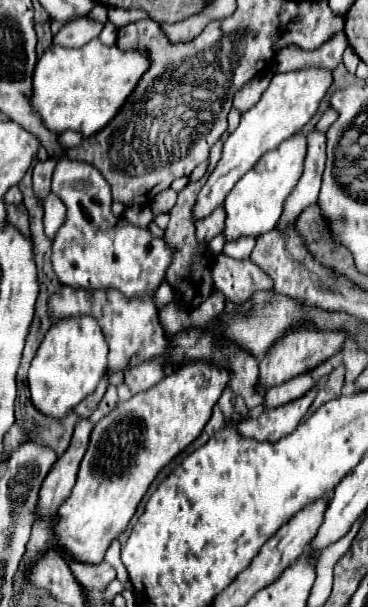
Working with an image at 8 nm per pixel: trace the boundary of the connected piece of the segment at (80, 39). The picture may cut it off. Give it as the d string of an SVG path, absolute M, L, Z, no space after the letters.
M78 18L60 28L60 32L54 36L54 44L64 48L82 48L90 40L98 38L104 28L104 22L90 20L90 18Z

